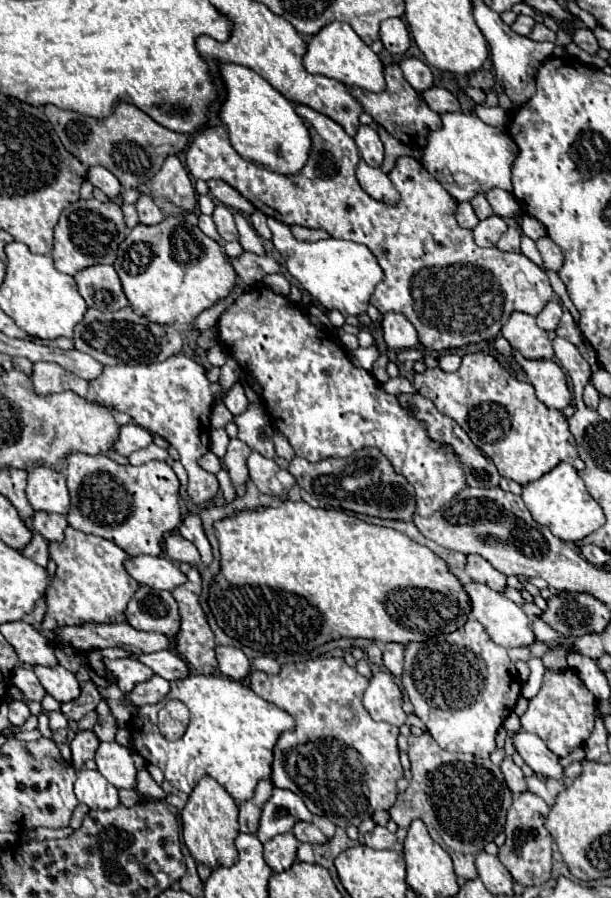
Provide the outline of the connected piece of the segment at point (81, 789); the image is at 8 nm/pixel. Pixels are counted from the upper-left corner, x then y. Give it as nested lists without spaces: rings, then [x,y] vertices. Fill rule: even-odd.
[[[80,770],[74,782],[74,794],[92,810],[112,810],[120,804],[118,790],[98,770]]]

